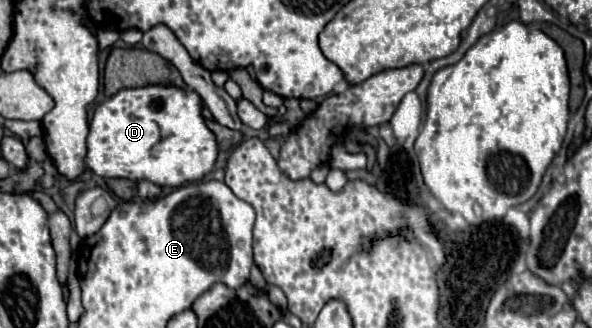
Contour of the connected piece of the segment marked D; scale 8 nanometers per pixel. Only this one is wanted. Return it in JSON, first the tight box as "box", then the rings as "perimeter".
{"box":[86,84,218,188],"perimeter":[[[150,84],[142,88],[124,88],[102,102],[92,116],[87,136],[86,164],[102,178],[128,178],[132,182],[150,180],[158,186],[178,188],[186,182],[204,178],[218,158],[218,142],[202,116],[202,98],[178,86]]]}

